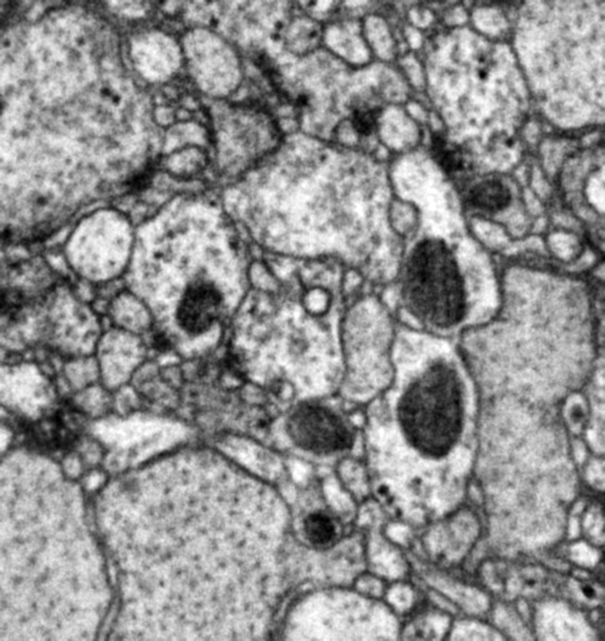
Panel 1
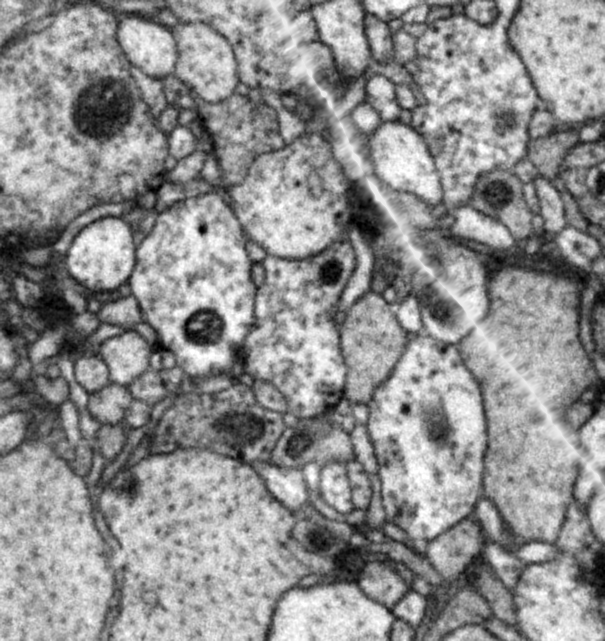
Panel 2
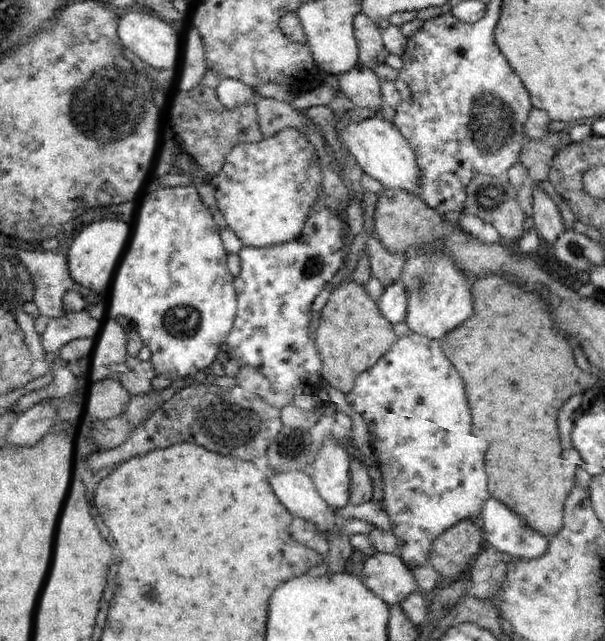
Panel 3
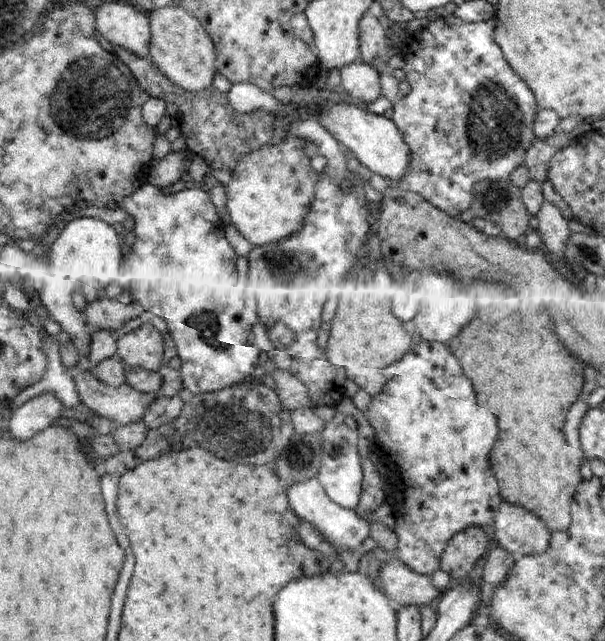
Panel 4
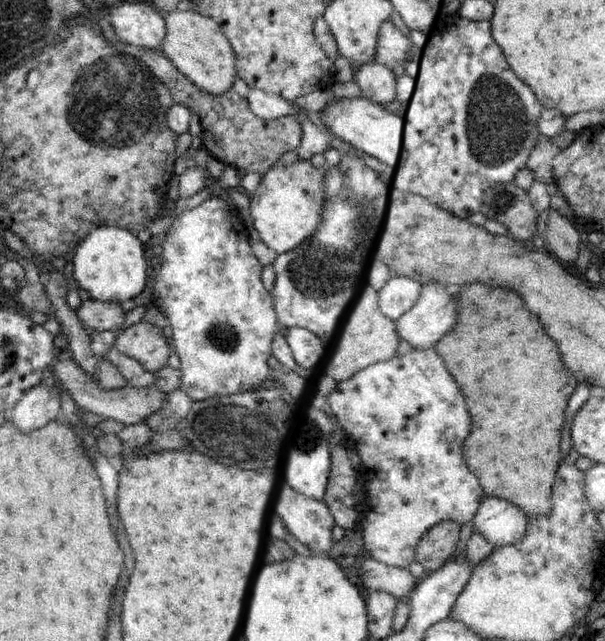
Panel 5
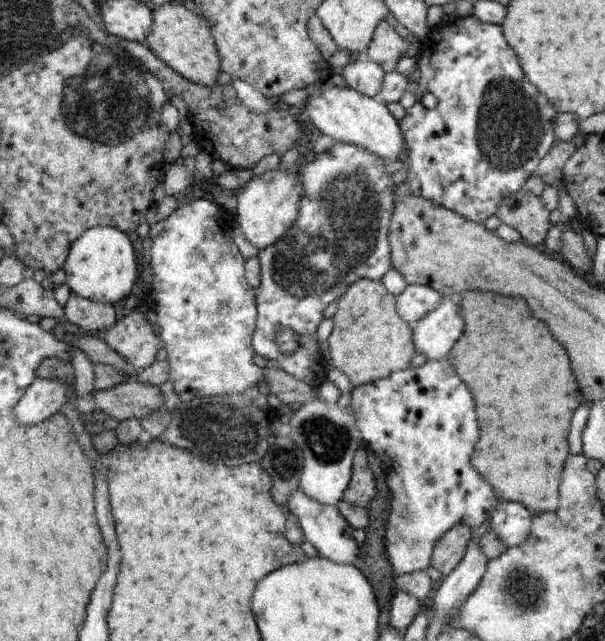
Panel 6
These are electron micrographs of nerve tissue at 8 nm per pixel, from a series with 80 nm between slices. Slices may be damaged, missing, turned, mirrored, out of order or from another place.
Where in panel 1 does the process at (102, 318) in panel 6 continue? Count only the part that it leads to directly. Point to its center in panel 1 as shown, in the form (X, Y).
(129, 314)

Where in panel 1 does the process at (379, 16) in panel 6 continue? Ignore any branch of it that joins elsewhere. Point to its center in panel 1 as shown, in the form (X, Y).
(344, 37)

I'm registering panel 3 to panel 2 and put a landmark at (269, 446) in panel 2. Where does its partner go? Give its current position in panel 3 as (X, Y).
(266, 441)

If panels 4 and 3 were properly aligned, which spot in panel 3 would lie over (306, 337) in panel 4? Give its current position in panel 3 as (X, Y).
(292, 336)

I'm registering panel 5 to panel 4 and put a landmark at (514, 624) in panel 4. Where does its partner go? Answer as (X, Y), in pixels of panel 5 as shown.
(493, 618)

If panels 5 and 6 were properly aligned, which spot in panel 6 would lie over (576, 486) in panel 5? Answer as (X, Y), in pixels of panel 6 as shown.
(584, 489)

